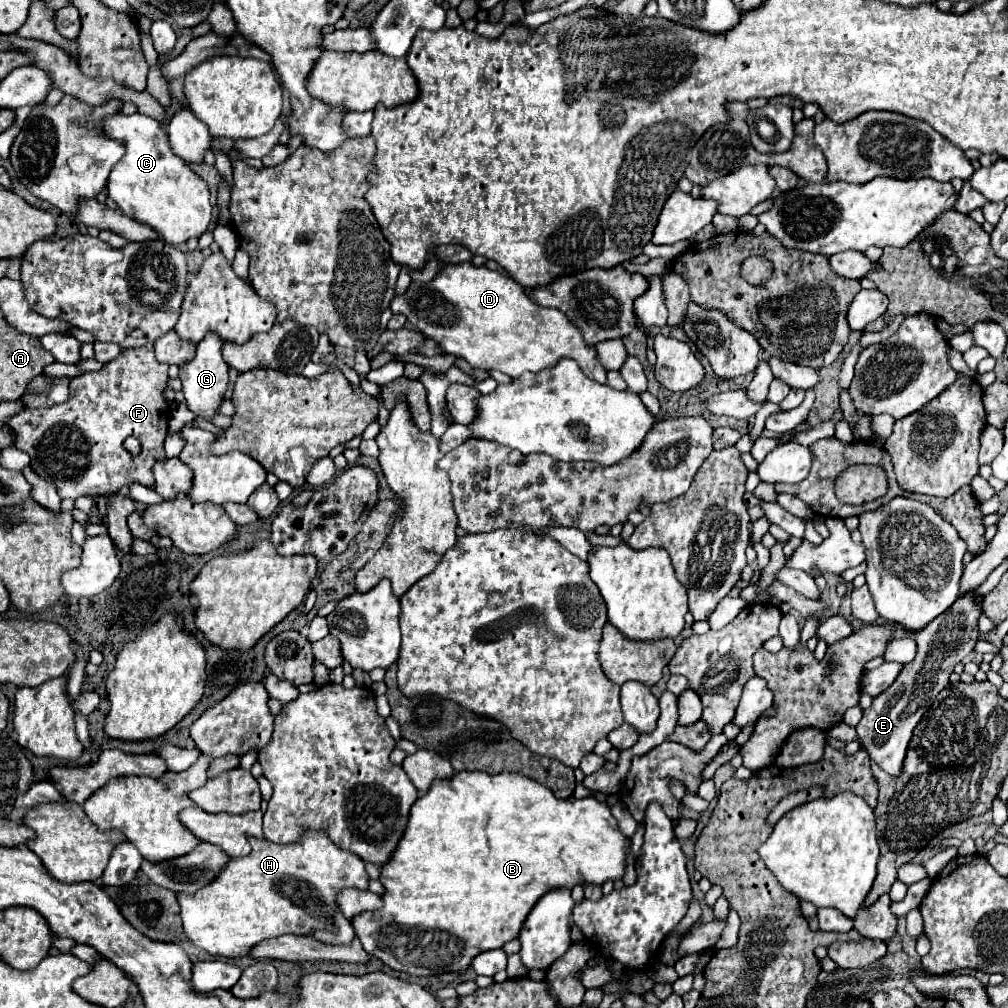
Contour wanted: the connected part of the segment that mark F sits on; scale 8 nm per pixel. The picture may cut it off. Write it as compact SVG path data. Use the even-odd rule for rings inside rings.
M153 344L123 350L103 370L73 378L71 400L67 404L25 408L15 414L9 420L17 436L15 446L31 456L31 470L43 480L53 482L63 500L111 496L131 484L153 490L153 464L167 460L163 450L169 422L169 404L163 398L167 380L167 364L155 360ZM127 436L141 440L143 450L139 456L131 456L123 448Z

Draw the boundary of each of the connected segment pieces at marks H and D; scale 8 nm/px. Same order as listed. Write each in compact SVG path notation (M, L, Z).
M307 832L307 836L303 836L303 840L297 844L275 844L269 840L255 838L251 840L251 846L253 852L249 856L233 858L229 866L207 888L201 888L191 896L177 894L187 938L209 954L225 958L243 958L249 956L249 952L259 942L283 934L311 936L313 930L335 932L333 914L335 910L339 910L337 894L345 888L369 888L365 862L359 856L331 844L331 840L323 838L321 832Z
M469 262L463 264L449 264L441 270L441 274L431 280L431 284L411 284L403 296L393 298L391 302L393 314L405 314L411 324L419 328L425 336L433 338L447 354L463 356L473 368L483 370L501 370L511 378L519 378L523 372L539 372L545 368L553 368L561 358L571 358L579 364L585 376L599 380L601 384L607 382L607 370L599 364L599 356L595 346L585 344L583 334L569 318L559 312L557 308L543 308L535 304L525 290L515 284L507 274L493 272L487 266L473 266Z

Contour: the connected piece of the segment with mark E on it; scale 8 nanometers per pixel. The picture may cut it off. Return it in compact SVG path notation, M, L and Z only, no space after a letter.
M975 590L959 596L955 604L943 612L943 616L937 616L931 624L927 624L927 628L923 628L923 632L915 634L917 656L913 662L903 666L895 682L885 692L875 696L873 704L863 710L863 718L857 724L857 736L867 748L871 760L877 762L885 772L891 772L891 776L899 774L899 766L903 766L903 756L915 726L929 710L935 696L947 688L953 668L973 652L979 640L977 622L981 612L981 598L975 596Z

